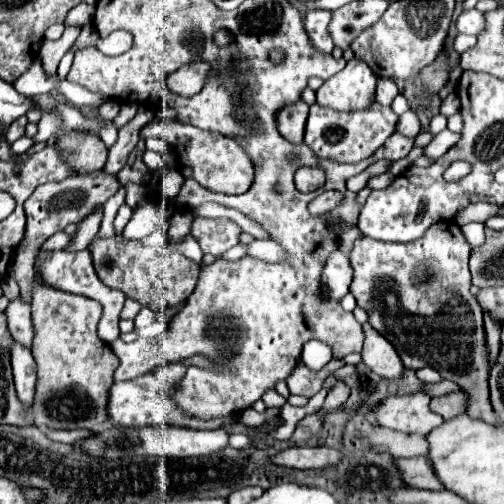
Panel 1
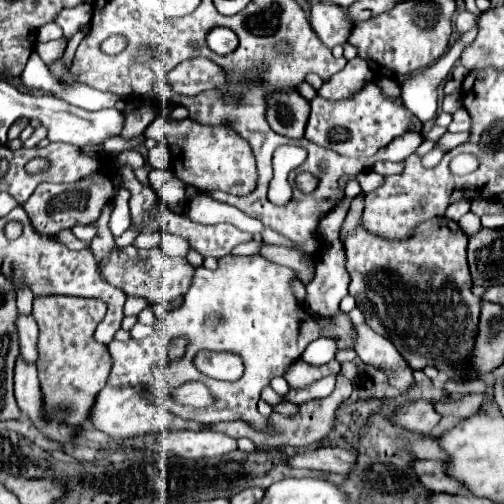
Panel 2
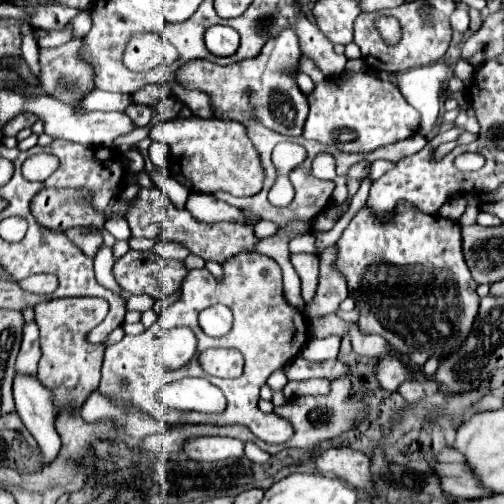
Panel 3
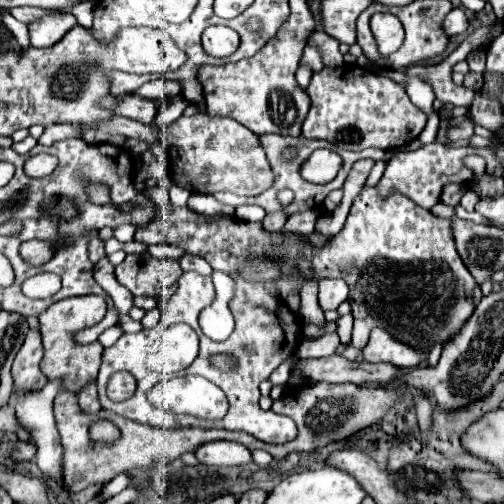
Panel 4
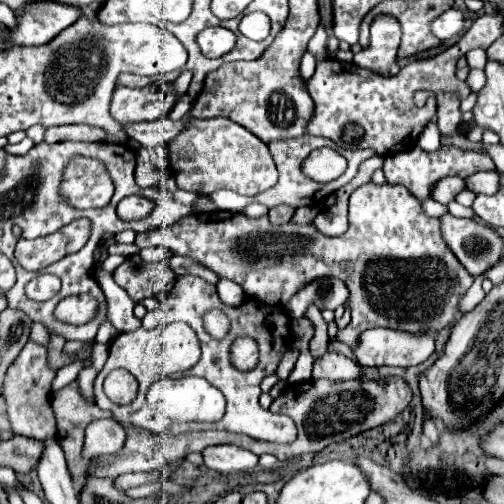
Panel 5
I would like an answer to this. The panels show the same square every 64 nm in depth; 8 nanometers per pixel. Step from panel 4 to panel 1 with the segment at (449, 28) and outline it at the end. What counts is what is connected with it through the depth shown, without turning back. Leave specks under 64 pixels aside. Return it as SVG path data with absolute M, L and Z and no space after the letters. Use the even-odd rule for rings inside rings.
M476 8L470 12L464 12L458 16L458 30L466 34L478 36L484 30L484 14L478 12Z

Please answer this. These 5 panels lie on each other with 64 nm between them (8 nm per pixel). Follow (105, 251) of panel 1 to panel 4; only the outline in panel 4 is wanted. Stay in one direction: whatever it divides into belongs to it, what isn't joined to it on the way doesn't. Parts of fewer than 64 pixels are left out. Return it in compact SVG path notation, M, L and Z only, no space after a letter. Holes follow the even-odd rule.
M148 252L128 254L122 264L116 266L116 280L126 286L132 296L164 296L176 280L182 276L178 260L158 260Z

